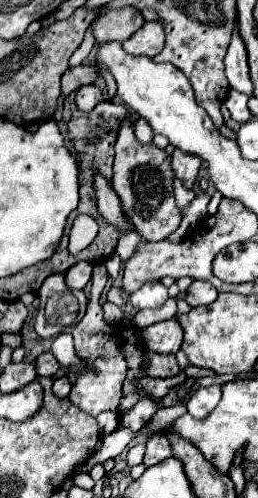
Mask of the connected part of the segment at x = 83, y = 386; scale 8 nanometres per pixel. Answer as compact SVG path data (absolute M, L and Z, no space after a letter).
M95 263L91 278L92 288L90 301L88 301L88 311L86 311L84 319L78 325L74 325L74 329L72 329L76 355L78 355L80 361L86 363L86 367L76 373L76 381L74 381L72 391L70 391L70 401L76 403L82 411L86 411L94 417L102 411L114 411L120 419L142 397L152 399L156 405L162 403L162 399L152 397L152 395L148 395L146 391L140 389L140 381L144 377L166 379L166 377L178 375L181 369L172 353L170 355L160 355L160 353L154 353L154 351L146 349L146 345L142 343L140 329L130 327L128 323L122 323L122 321L120 323L106 323L104 321L100 297L108 278L105 264Z

